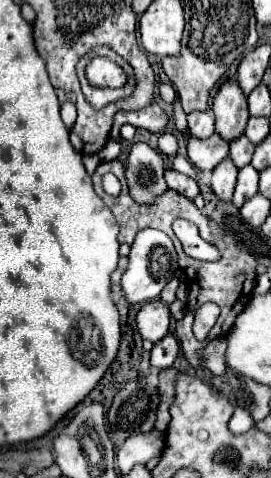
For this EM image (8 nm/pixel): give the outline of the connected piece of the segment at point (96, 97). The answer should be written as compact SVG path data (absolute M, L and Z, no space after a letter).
M79 61L79 63L77 63L77 77L79 77L79 83L81 83L83 95L85 95L85 99L89 101L89 105L91 105L93 109L99 111L99 109L107 107L109 103L115 103L115 101L119 101L119 99L127 99L127 97L133 95L135 79L131 79L131 83L129 83L127 87L123 87L123 89L95 89L95 87L89 87L87 79L83 77L83 67L85 67L85 63Z

